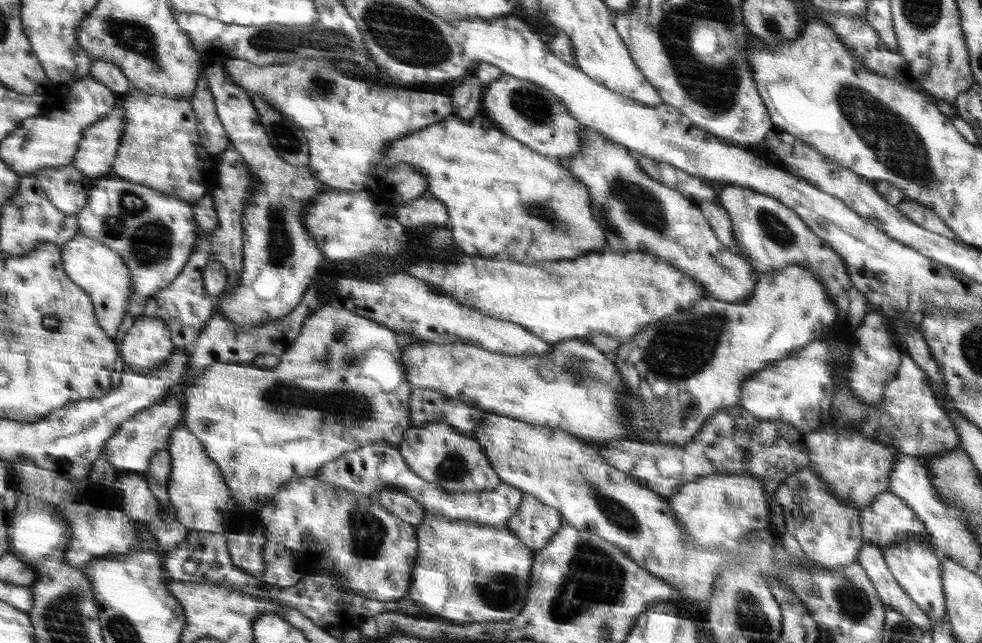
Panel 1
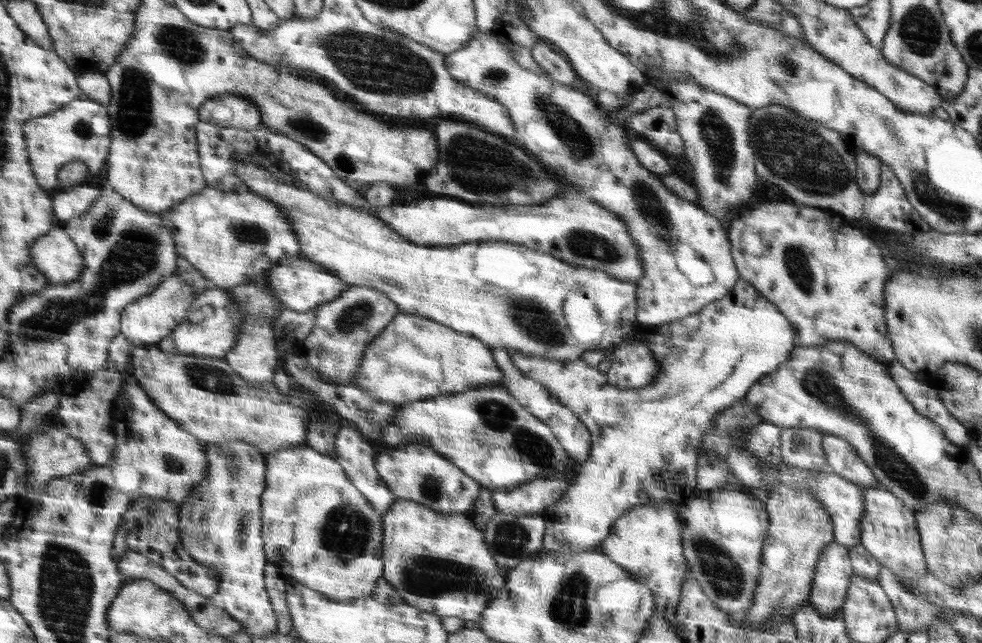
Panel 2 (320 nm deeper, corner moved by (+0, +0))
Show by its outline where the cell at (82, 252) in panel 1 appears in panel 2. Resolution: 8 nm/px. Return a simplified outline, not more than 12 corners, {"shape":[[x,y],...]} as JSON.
{"shape":[[62,226],[32,245],[34,262],[54,284],[85,270],[80,247]]}

